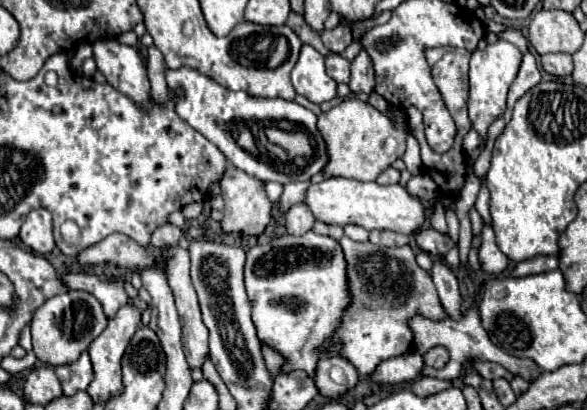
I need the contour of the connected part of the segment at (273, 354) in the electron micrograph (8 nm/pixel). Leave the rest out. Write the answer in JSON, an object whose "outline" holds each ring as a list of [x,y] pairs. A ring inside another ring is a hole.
{"outline":[[[261,344],[261,352],[263,352],[263,360],[265,360],[265,366],[267,366],[269,374],[275,380],[277,374],[279,374],[279,368],[285,364],[285,358],[277,350],[267,346],[267,344]]]}

